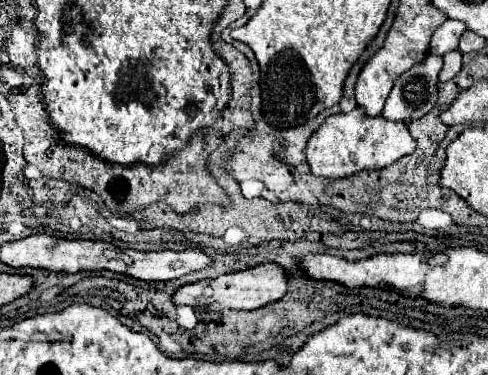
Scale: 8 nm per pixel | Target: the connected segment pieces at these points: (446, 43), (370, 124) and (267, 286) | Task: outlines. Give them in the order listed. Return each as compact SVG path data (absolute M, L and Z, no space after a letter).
M445 20L445 22L435 30L435 34L431 36L429 52L443 56L445 52L457 50L457 42L459 42L463 30L465 30L463 22L459 22L459 20Z
M357 106L347 114L339 112L329 116L319 126L319 130L311 136L311 142L307 144L307 162L313 176L349 178L363 170L381 170L395 160L411 154L415 146L417 142L403 122L391 122L383 116L371 118L361 106Z
M267 262L241 272L223 274L213 280L199 280L195 284L185 284L177 288L171 296L175 306L191 306L205 312L221 312L221 310L255 310L265 304L271 304L283 298L287 292L287 274L279 264Z

